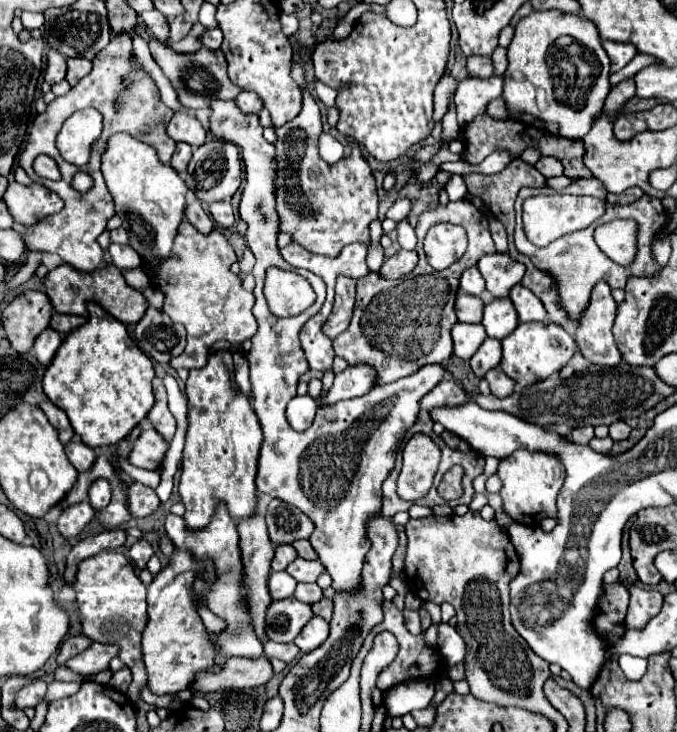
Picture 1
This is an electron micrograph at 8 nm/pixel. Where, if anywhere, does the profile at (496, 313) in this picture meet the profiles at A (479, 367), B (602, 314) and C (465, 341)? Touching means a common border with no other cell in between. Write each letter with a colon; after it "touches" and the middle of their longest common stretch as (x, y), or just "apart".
A: touches (493, 337)
B: apart
C: touches (484, 328)

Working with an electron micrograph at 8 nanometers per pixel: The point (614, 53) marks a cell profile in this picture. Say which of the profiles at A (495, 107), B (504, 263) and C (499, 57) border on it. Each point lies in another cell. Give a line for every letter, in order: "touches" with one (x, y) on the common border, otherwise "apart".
A: apart
B: apart
C: apart

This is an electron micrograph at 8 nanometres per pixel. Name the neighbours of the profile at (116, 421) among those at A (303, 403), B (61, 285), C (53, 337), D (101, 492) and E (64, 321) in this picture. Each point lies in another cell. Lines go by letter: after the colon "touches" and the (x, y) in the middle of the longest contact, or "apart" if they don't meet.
A: apart
B: touches (106, 311)
C: touches (56, 350)
D: apart
E: touches (75, 327)

